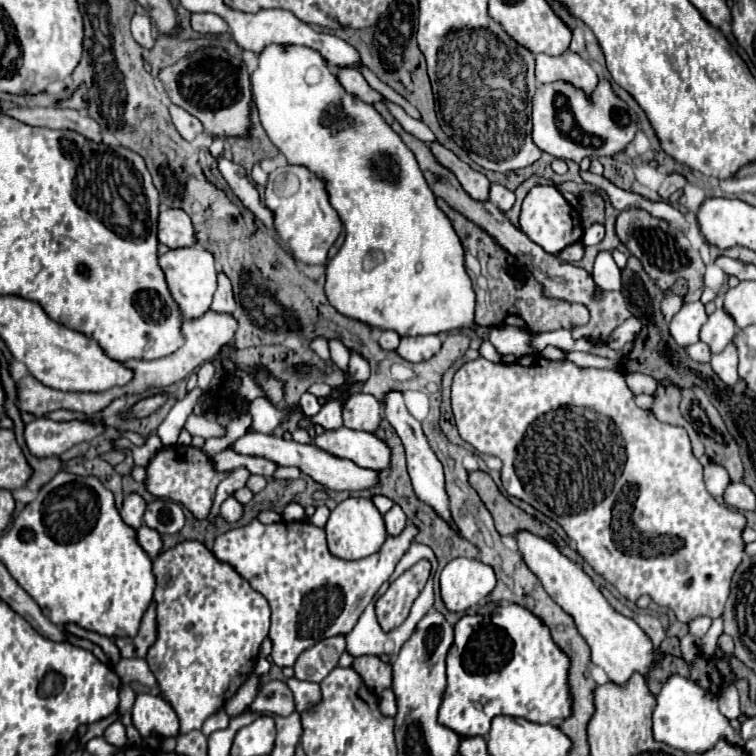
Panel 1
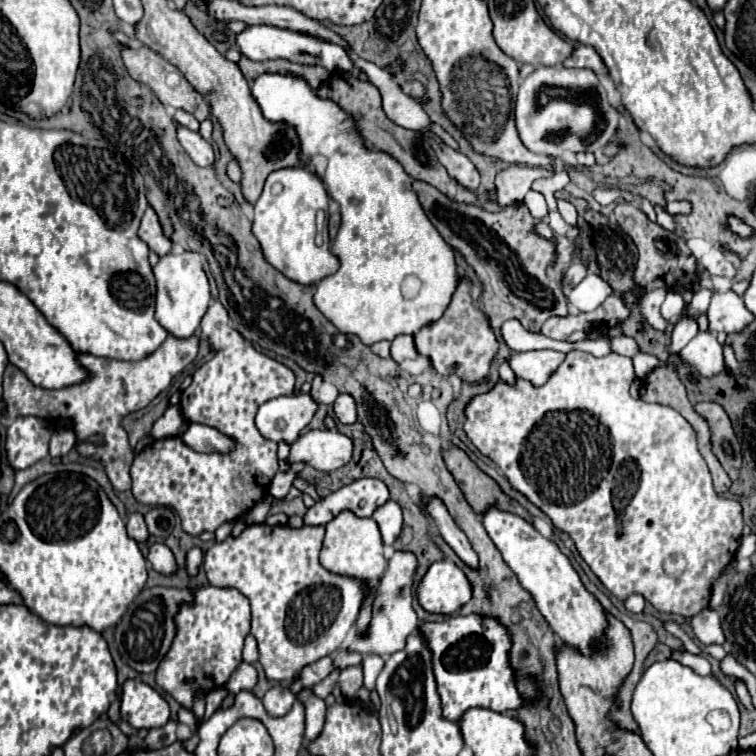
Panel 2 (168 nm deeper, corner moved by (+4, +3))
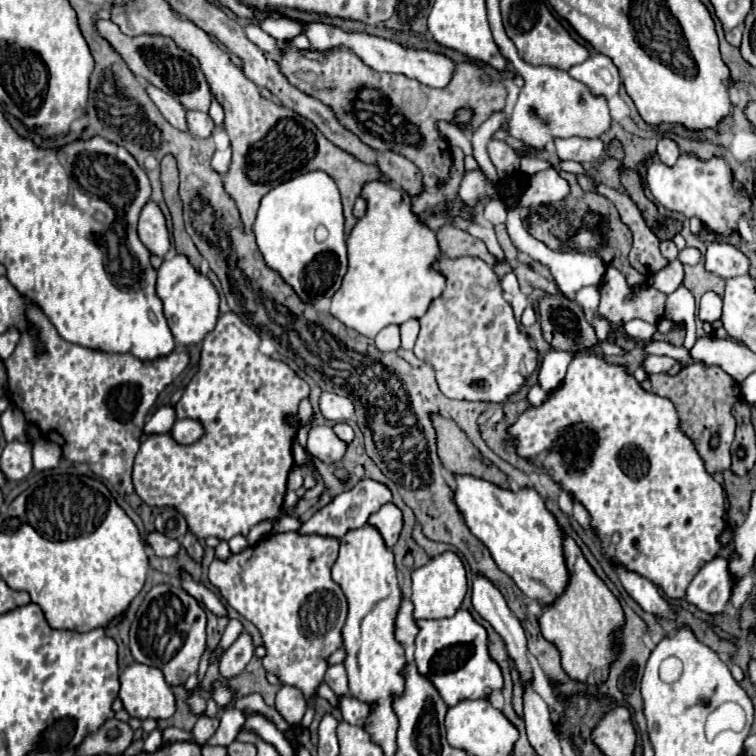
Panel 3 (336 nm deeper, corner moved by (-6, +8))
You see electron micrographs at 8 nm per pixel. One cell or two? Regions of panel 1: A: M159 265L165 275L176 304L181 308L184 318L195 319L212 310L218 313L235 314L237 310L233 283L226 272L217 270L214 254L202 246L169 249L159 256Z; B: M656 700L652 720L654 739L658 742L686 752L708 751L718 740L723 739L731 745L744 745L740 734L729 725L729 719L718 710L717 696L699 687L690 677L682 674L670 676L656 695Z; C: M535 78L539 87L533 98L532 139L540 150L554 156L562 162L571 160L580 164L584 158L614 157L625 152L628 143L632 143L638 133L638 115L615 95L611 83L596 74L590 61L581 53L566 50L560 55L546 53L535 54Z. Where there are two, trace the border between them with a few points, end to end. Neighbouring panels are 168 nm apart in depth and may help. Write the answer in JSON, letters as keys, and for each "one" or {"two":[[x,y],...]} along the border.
{"A":{"two":[[219,272],[216,275],[216,288],[209,304],[210,309]]},"B":"one","C":{"two":[[600,78],[597,87],[589,97],[568,82],[555,81],[539,84]]}}

